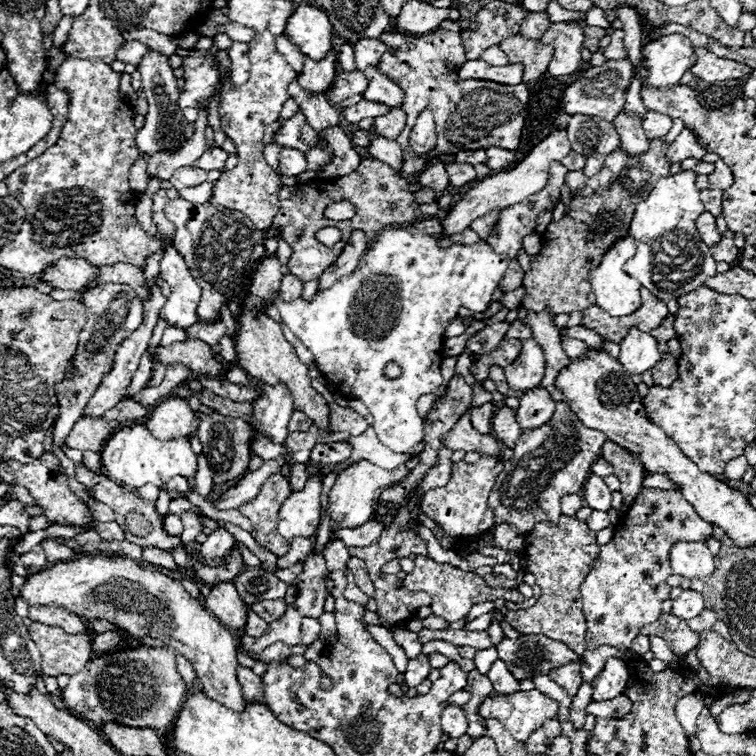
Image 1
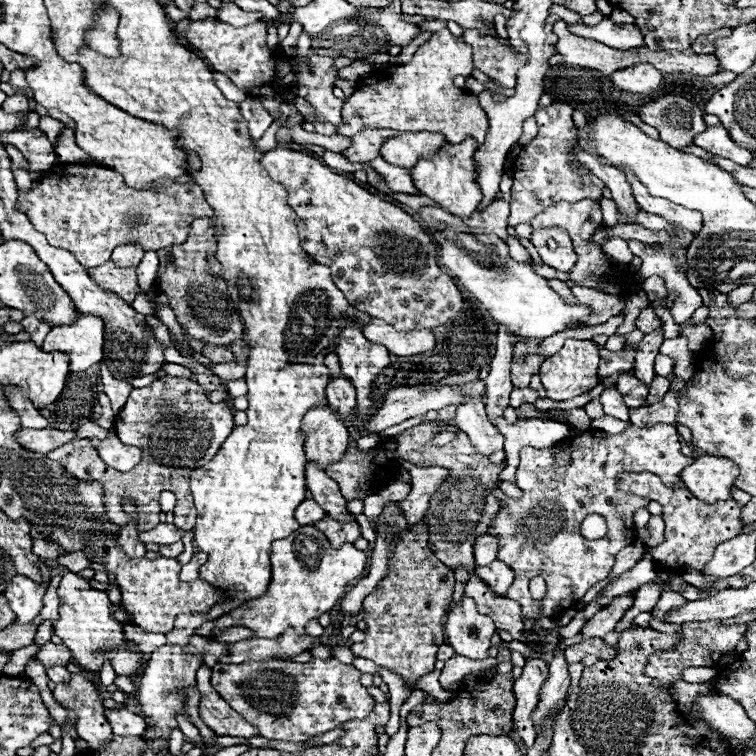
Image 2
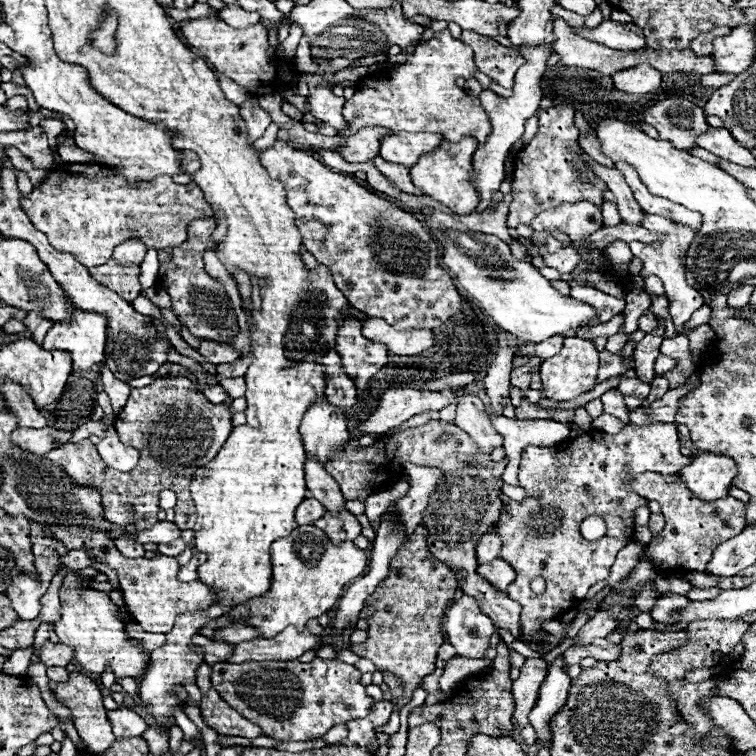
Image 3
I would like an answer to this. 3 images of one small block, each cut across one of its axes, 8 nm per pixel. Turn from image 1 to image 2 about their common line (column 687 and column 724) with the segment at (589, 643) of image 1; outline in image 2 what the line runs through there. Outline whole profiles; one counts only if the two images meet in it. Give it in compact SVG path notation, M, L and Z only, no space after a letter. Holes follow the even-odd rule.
M642 472L642 474L624 474L620 488L624 492L632 492L636 496L644 496L648 500L656 500L662 504L662 514L664 514L664 542L660 546L654 546L650 550L652 562L656 570L666 570L666 572L680 572L682 568L694 568L702 570L706 562L710 562L714 548L736 534L740 534L744 522L742 522L742 506L734 500L722 500L716 504L706 504L700 502L682 482L674 486L664 486L660 476L652 472Z

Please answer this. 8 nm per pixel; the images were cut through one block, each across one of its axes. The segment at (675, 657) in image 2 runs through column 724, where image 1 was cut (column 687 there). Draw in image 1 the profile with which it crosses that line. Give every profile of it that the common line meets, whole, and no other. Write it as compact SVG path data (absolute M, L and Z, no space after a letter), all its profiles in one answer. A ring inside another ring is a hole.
M660 614L658 622L646 624L640 632L646 636L660 636L680 658L684 658L692 648L698 646L698 634L688 628L686 620L674 618L672 614Z

